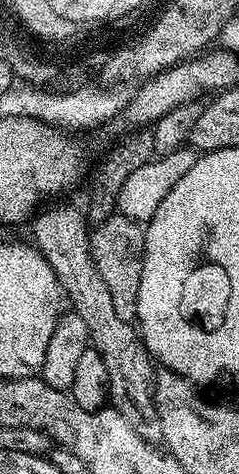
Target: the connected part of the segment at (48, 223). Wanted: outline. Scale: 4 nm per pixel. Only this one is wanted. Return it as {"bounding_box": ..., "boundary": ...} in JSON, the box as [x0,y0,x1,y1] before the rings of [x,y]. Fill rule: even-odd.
{"bounding_box":[33,203,161,444],"boundary":[[[57,203],[50,205],[55,207],[47,206],[33,216],[33,246],[48,261],[52,273],[58,279],[61,294],[70,298],[69,306],[82,318],[84,325],[88,325],[91,344],[99,351],[107,369],[109,406],[120,412],[124,421],[128,421],[132,429],[140,433],[140,437],[152,444],[161,444],[160,413],[156,413],[154,404],[155,360],[142,344],[137,326],[121,319],[112,305],[108,285],[104,285],[90,252],[91,228],[87,216],[66,203]]]}

